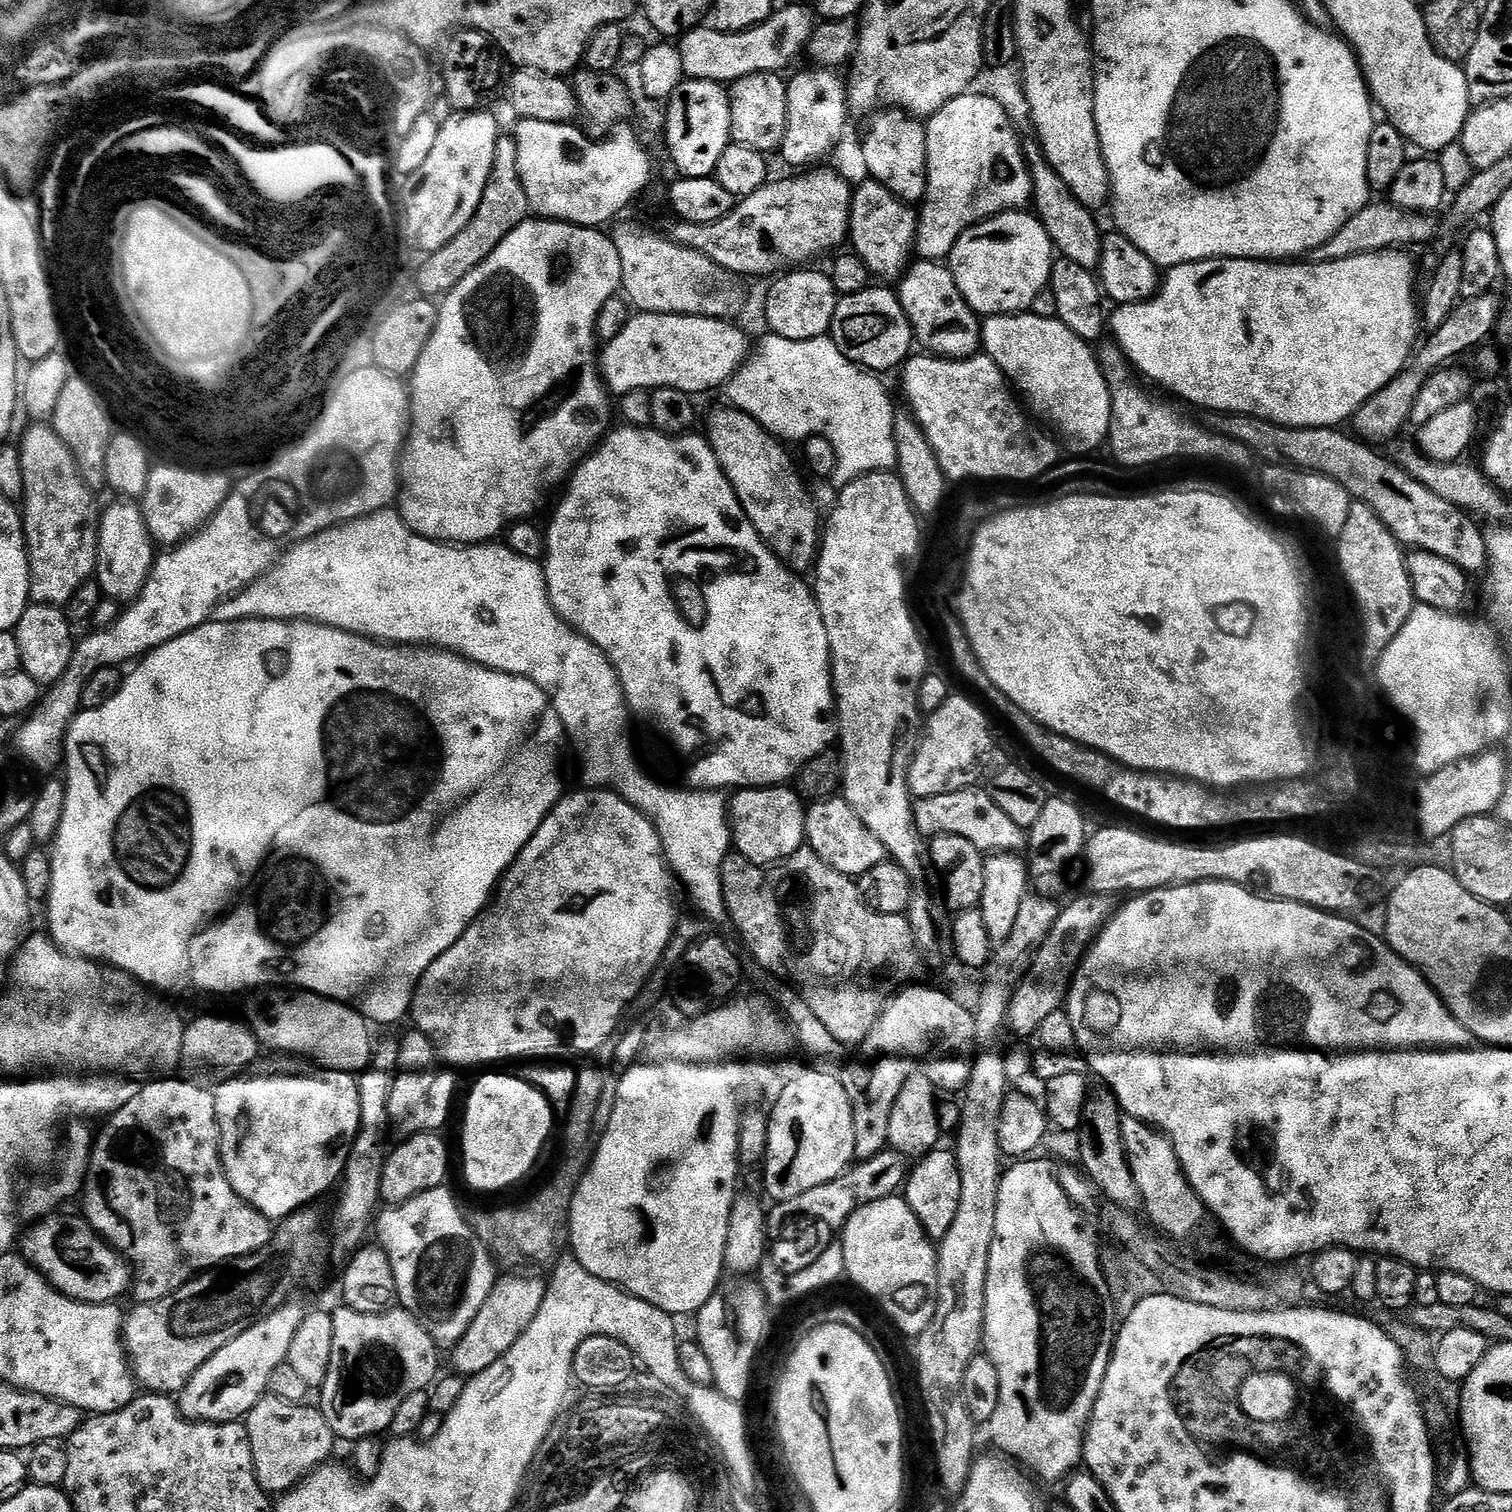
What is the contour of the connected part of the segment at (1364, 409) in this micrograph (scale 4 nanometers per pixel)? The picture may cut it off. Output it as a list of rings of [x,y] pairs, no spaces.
[[[1495,295],[1479,296],[1478,298],[1463,299],[1458,303],[1439,328],[1435,329],[1427,340],[1412,354],[1403,371],[1392,379],[1386,387],[1372,396],[1357,410],[1350,421],[1351,431],[1365,443],[1372,446],[1392,439],[1411,419],[1414,402],[1421,392],[1422,386],[1436,369],[1447,365],[1462,352],[1483,345],[1484,340],[1493,335],[1498,315]]]

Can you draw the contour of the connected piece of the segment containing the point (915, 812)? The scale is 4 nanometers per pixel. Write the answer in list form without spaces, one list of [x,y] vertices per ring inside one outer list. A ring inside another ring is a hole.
[[[973,786],[959,788],[946,794],[937,796],[922,796],[913,803],[912,818],[916,823],[916,830],[921,837],[931,838],[942,834],[958,834],[958,838],[967,838],[974,842],[985,854],[997,852],[1019,853],[1026,844],[1025,829],[1019,828],[1010,817],[990,798],[990,794],[983,787]]]

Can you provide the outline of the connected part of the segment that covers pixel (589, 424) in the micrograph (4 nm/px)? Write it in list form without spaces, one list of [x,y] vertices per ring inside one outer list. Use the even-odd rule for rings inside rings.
[[[529,218],[500,243],[490,258],[474,266],[474,270],[470,270],[470,274],[466,274],[466,278],[439,301],[436,329],[410,374],[410,427],[402,448],[402,471],[398,476],[398,511],[408,527],[419,536],[438,540],[441,544],[471,546],[495,541],[500,531],[501,535],[509,526],[527,521],[531,517],[528,515],[547,498],[548,491],[560,483],[561,487],[571,477],[576,465],[599,445],[609,431],[612,412],[614,416],[614,404],[608,401],[610,393],[598,363],[600,311],[611,296],[621,291],[624,277],[622,258],[607,231],[563,220]]]

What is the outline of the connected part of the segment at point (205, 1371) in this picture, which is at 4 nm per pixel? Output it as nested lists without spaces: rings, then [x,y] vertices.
[[[285,1306],[258,1322],[246,1334],[234,1338],[218,1354],[211,1356],[178,1393],[178,1407],[185,1420],[202,1424],[234,1424],[243,1421],[248,1411],[268,1392],[270,1374],[285,1363],[290,1354],[294,1330],[304,1321],[305,1313]]]

